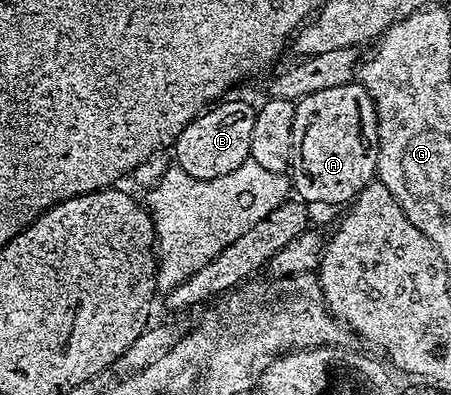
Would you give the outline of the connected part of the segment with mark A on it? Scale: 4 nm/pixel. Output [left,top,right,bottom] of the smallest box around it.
[292,82,378,205]

